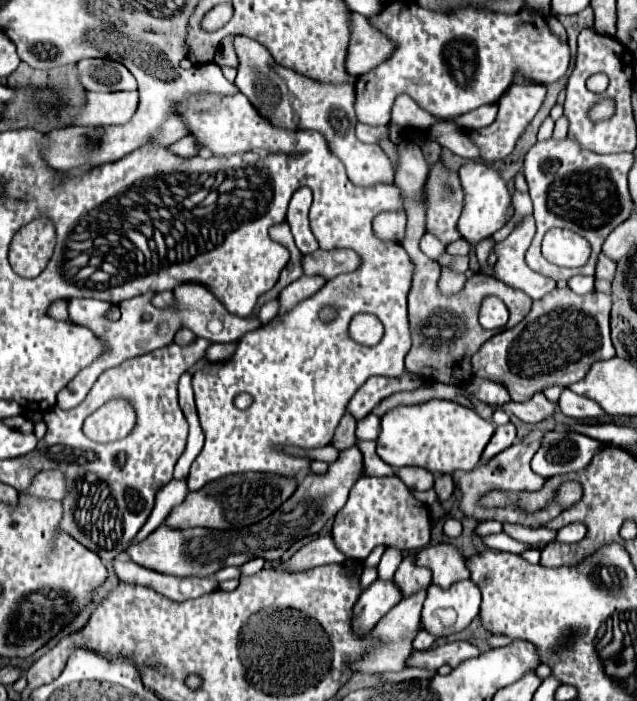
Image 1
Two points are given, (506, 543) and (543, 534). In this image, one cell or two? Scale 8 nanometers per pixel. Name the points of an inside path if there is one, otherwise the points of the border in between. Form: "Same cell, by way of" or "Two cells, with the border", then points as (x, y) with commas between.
Two cells, with the border (502, 532), (507, 533), (510, 537), (515, 538), (516, 541), (521, 541), (527, 544), (534, 545)

